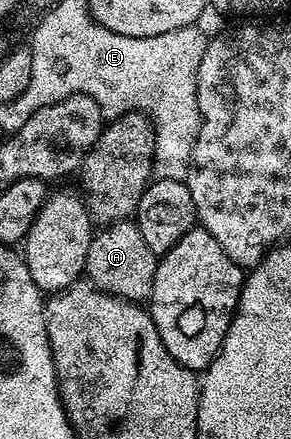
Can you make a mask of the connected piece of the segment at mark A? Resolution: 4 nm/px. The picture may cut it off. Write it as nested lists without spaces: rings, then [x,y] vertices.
[[[125,219],[114,221],[103,226],[104,230],[97,232],[90,243],[90,251],[84,260],[84,273],[87,280],[97,289],[103,289],[105,293],[112,293],[116,297],[125,297],[128,301],[144,303],[151,298],[154,287],[154,275],[158,254],[150,251],[146,239],[142,239],[142,231],[136,226],[135,220]]]

